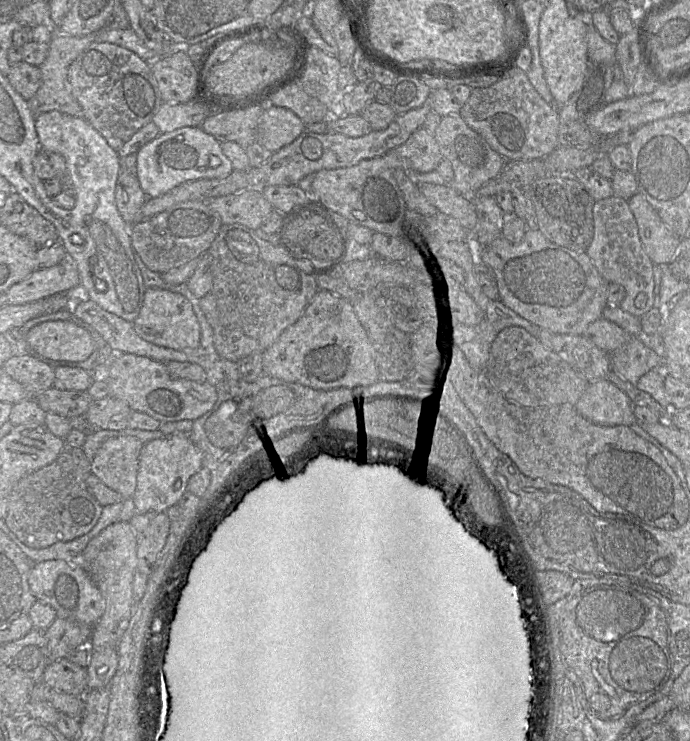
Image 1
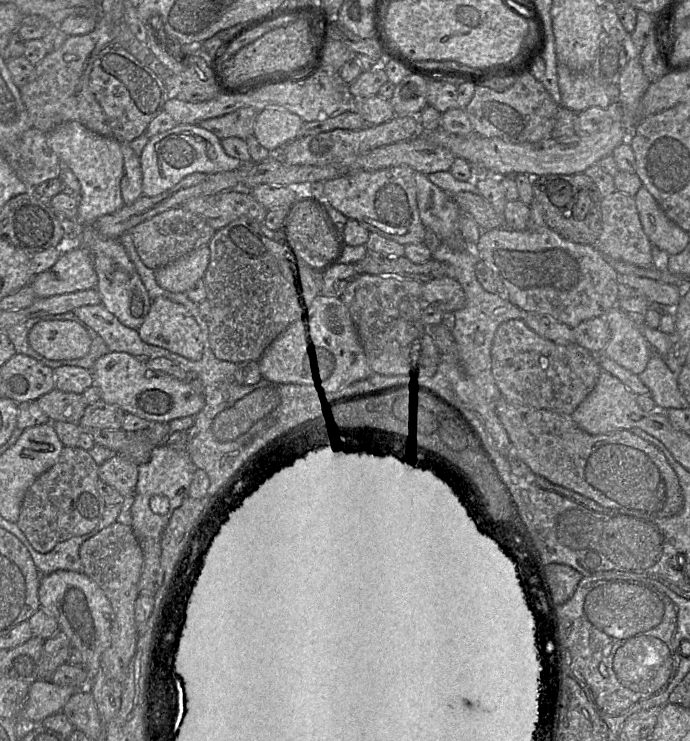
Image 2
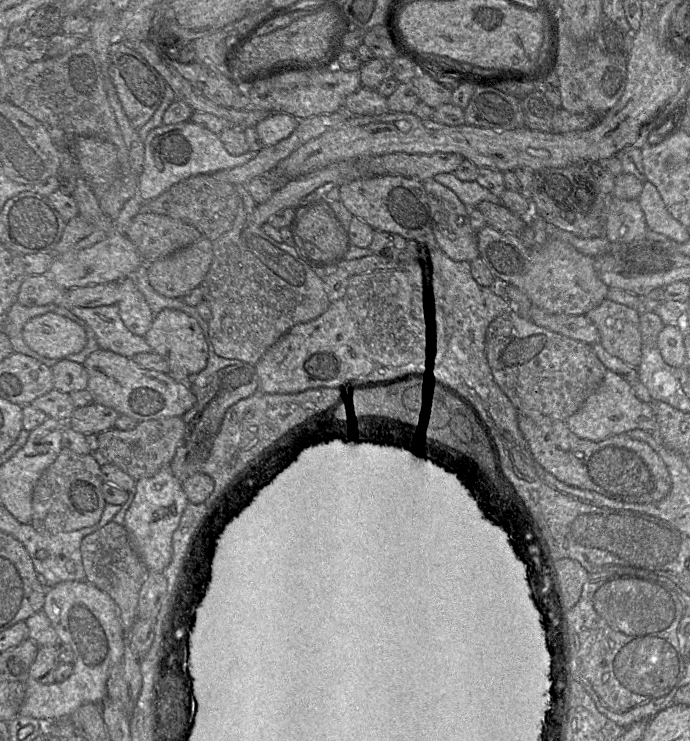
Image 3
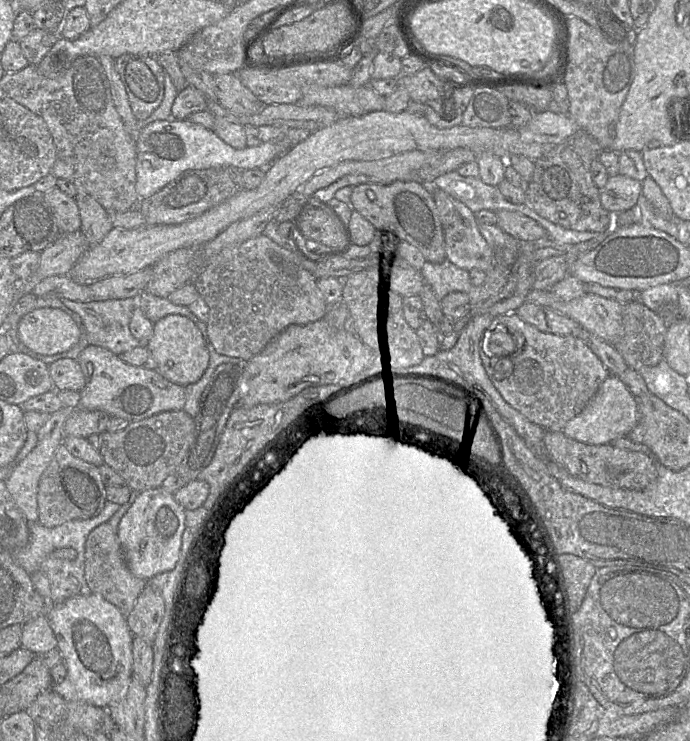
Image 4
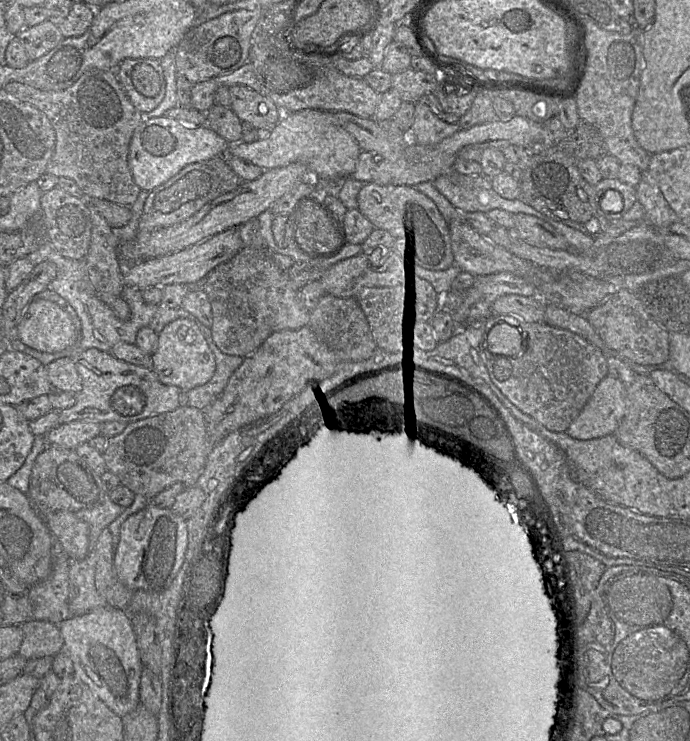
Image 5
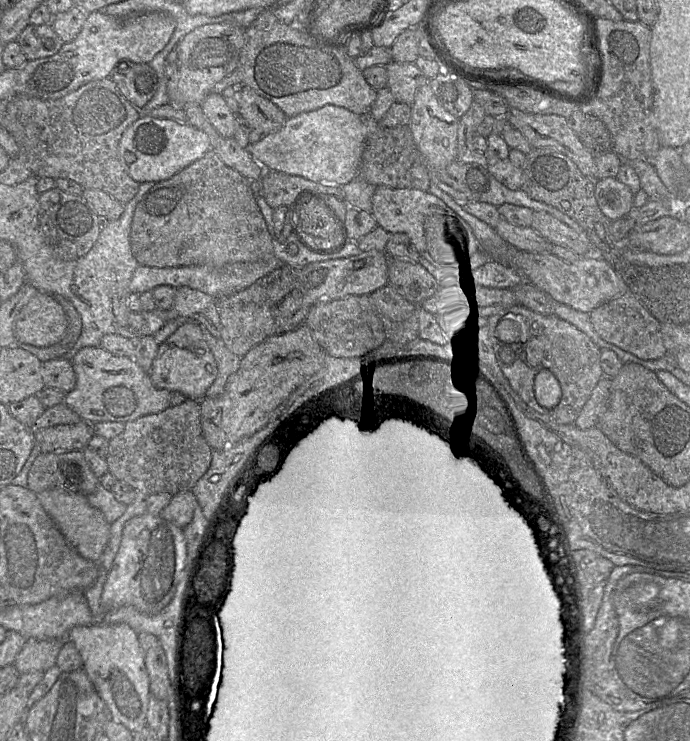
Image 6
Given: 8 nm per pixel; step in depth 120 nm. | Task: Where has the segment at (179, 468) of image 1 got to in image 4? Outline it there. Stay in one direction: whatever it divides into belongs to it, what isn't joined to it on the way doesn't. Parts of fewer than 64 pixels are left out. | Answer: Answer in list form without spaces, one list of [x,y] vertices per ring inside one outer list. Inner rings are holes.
[[[159,488],[140,492],[134,503],[122,516],[117,536],[121,546],[123,558],[133,575],[143,580],[172,570],[179,558],[182,543],[182,535],[185,529],[185,509],[174,499],[173,494]]]

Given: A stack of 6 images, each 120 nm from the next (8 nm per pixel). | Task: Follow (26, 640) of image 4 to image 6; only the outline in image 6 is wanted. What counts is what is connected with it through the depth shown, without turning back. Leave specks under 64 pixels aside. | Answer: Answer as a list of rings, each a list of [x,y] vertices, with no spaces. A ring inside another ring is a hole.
[[[27,638],[13,665],[20,675],[32,671],[46,672],[56,664],[63,643],[64,640],[61,639]]]

